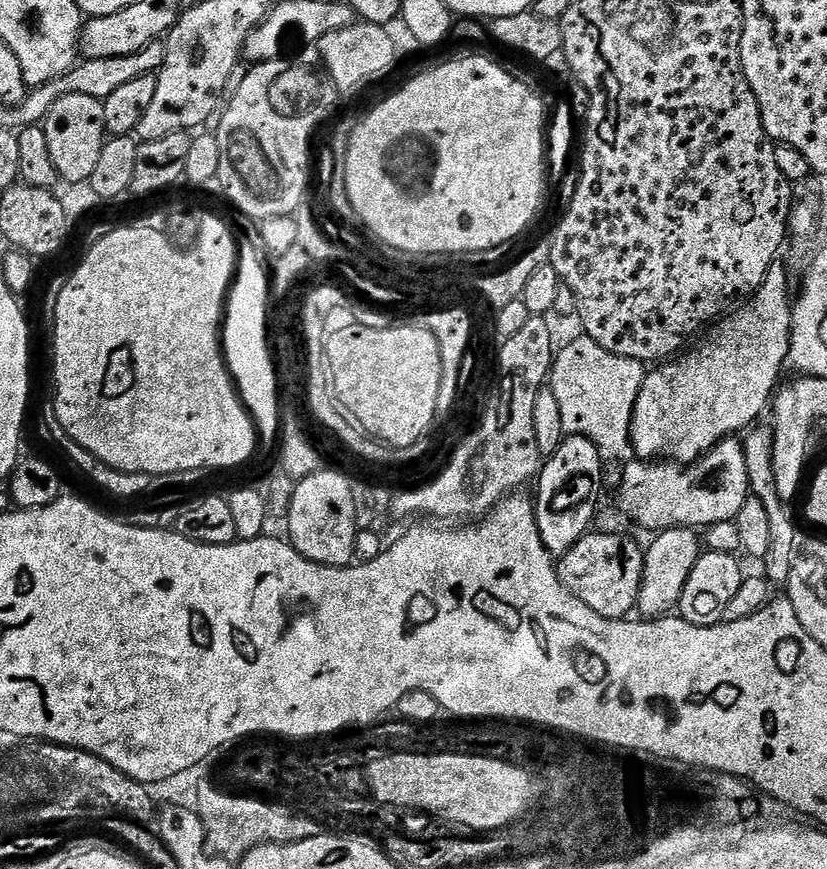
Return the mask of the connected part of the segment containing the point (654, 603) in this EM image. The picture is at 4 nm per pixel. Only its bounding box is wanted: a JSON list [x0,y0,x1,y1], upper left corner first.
[636,528,702,618]

